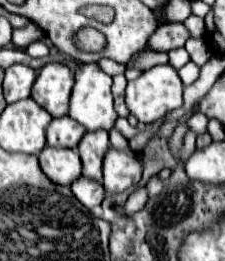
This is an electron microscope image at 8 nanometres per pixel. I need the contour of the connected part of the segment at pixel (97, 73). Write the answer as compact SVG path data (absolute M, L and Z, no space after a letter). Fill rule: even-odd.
M83 64L79 70L75 70L69 116L83 124L87 132L111 130L115 126L119 116L113 110L111 76L97 64Z

